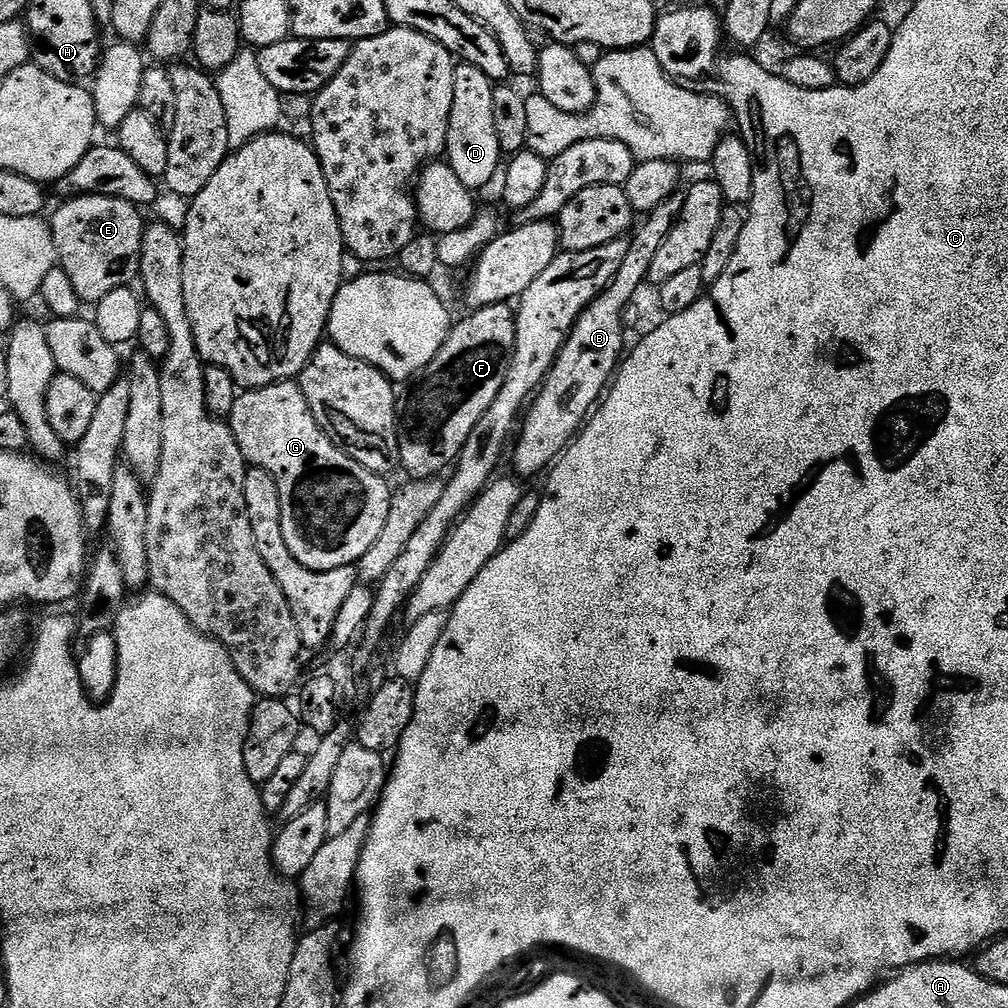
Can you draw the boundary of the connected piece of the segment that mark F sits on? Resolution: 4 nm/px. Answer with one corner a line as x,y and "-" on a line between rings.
491,304
485,308
475,309
465,320
460,320
451,325
446,342
442,346
442,350
438,350
438,354
434,354
434,358
428,365
407,381
405,392
399,393
396,402
396,433
398,434
398,450
400,451
400,468
408,471
409,477
426,480
436,478
441,475
440,471
451,469
456,463
456,459
460,457
460,452
466,446
466,438
470,438
470,434
474,434
474,426
478,426
478,422
482,422
482,414
486,414
486,410
490,410
490,402
494,402
494,398
498,398
498,390
502,390
502,382
506,382
506,374
510,370
510,362
514,358
514,346
516,345
516,313
508,304

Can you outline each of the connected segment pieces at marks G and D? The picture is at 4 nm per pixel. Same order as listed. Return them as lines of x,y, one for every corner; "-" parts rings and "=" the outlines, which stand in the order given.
296,380
267,384
264,388
241,391
234,402
230,427
245,461
251,467
265,468
278,482
282,502
282,538
290,546
290,554
315,572
338,570
338,566
359,565
362,554
374,546
374,538
382,531
386,514
390,514
393,489
383,475
366,470
350,458
318,426
306,398
=
457,63
456,77
454,78
454,106
450,110
450,122
448,123
448,147
446,149
446,163
458,174
462,186
479,190
494,178
494,174
501,171
500,159
502,153
498,146
498,134
494,131
494,94
492,93
494,82
478,66
473,64

